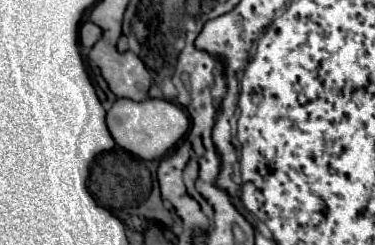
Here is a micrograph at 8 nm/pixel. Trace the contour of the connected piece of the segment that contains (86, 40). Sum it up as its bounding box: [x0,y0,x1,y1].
[81,23,101,49]

